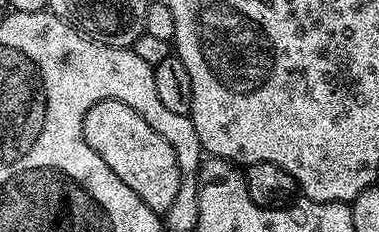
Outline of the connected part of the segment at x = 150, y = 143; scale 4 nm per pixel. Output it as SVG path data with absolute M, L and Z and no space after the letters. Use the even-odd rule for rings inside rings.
M97 101L97 105L93 105L85 113L83 136L87 144L105 161L105 165L109 165L109 169L113 169L113 173L117 173L117 177L121 177L121 181L125 181L125 185L129 185L129 189L133 189L133 193L137 193L137 197L141 197L141 201L149 205L149 209L160 213L171 210L181 182L179 162L169 141L165 141L165 137L161 137L161 133L146 123L141 115L121 101Z

